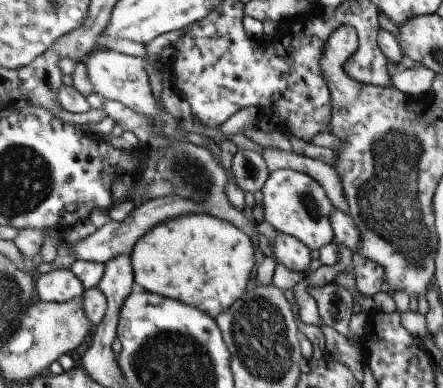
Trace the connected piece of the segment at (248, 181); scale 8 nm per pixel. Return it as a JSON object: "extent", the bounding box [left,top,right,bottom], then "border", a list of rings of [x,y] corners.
{"extent":[232,149,270,196],"border":[[[239,149],[233,155],[232,172],[243,191],[252,192],[257,196],[270,175],[263,154],[245,149]]]}

